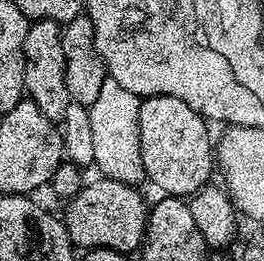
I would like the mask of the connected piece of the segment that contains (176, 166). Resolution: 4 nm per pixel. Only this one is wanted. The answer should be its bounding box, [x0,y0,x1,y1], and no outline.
[140,94,216,200]

